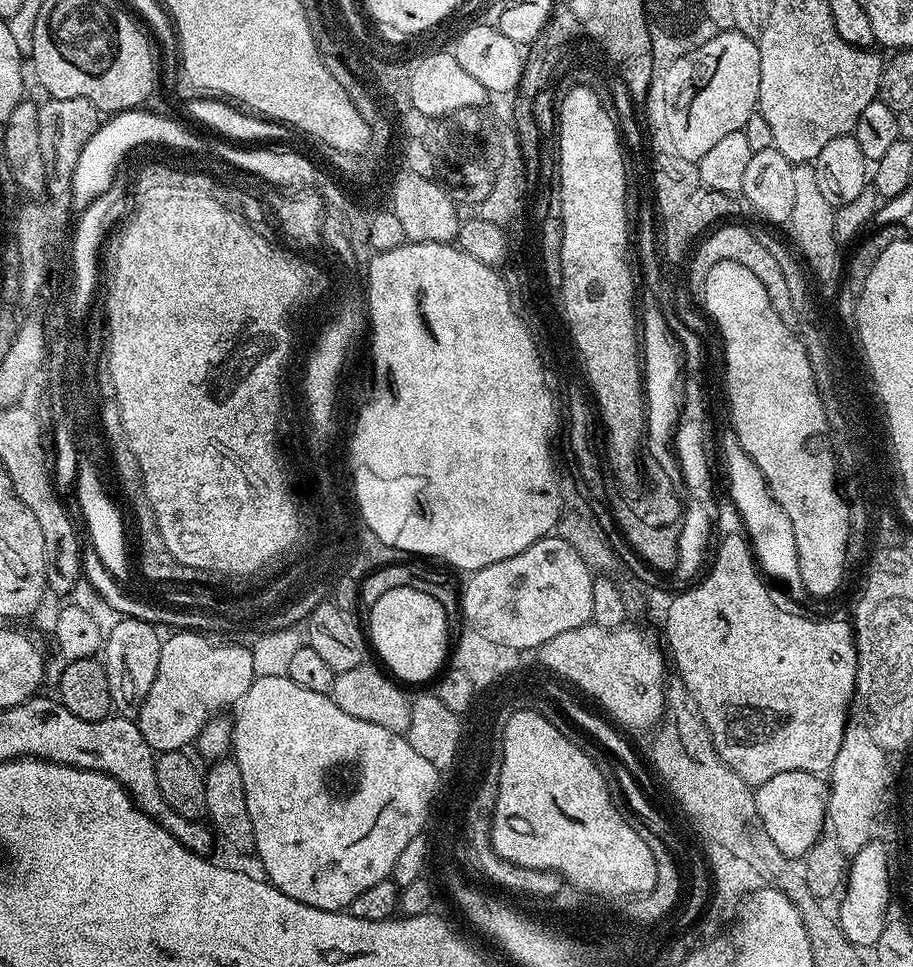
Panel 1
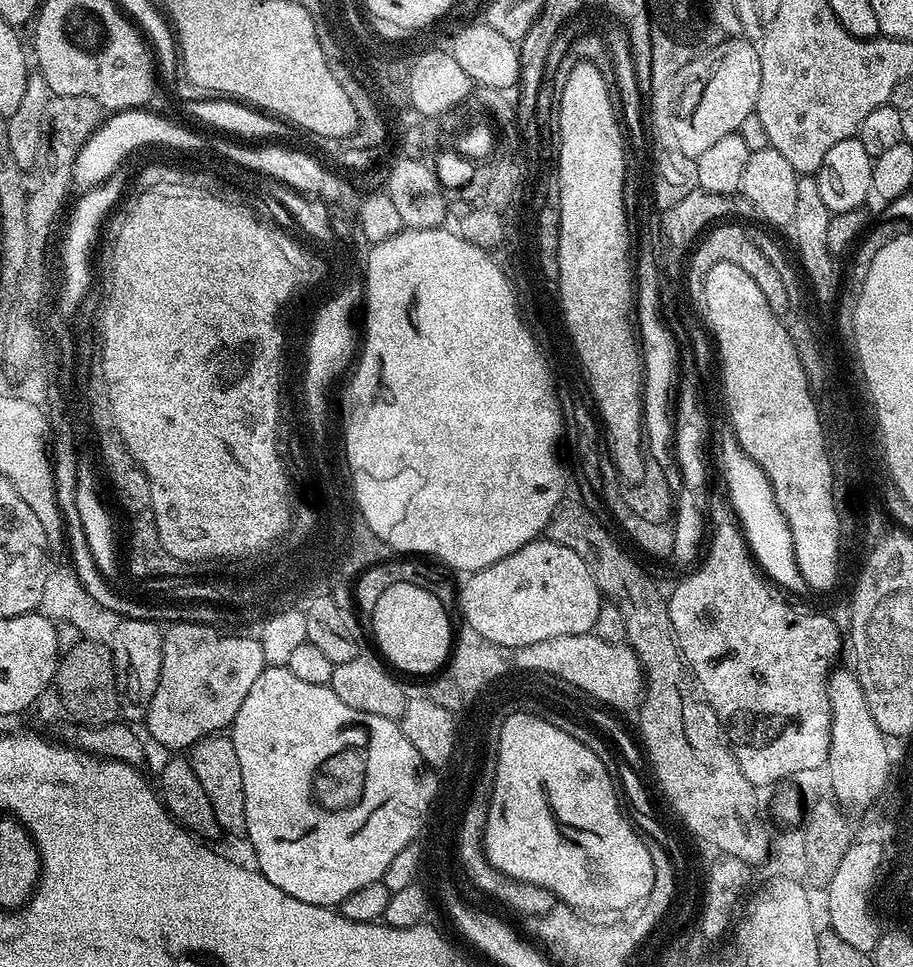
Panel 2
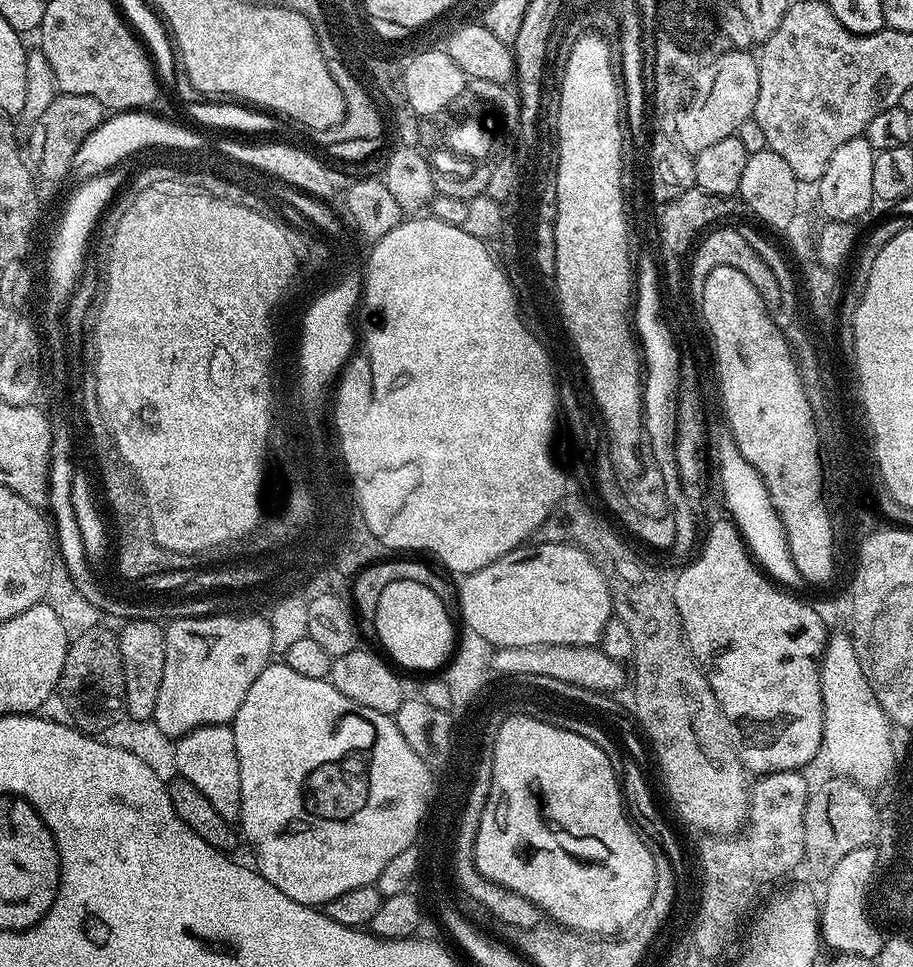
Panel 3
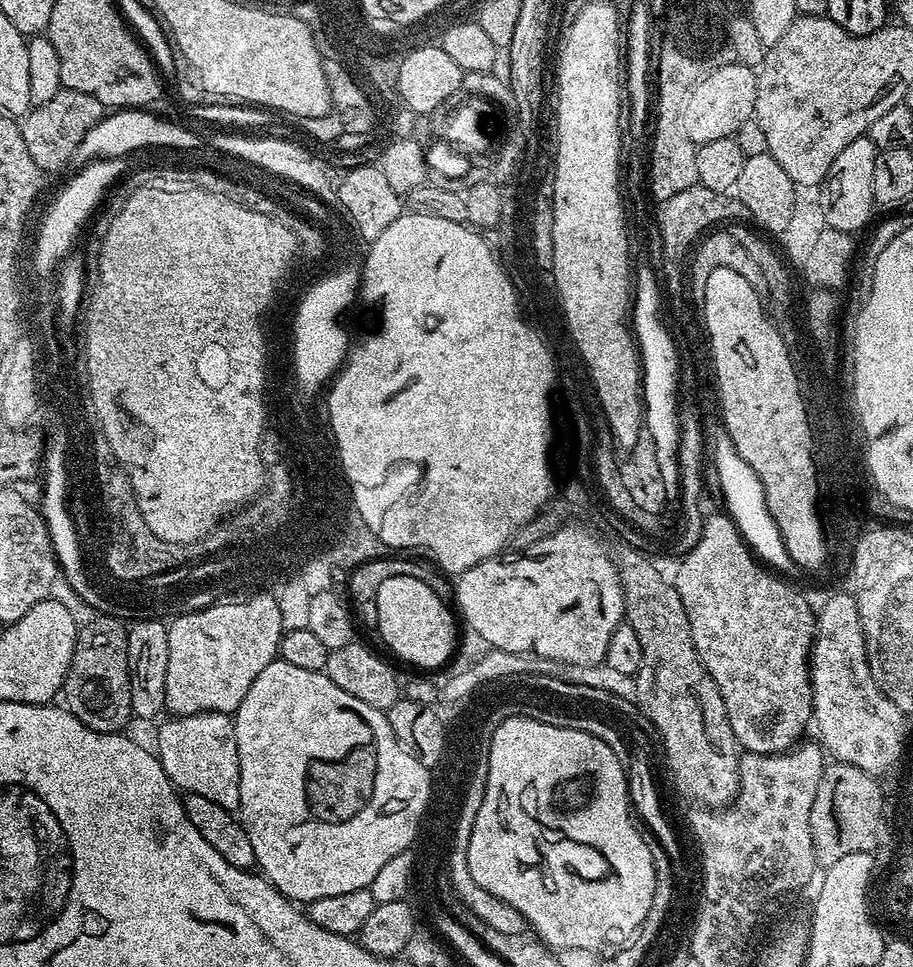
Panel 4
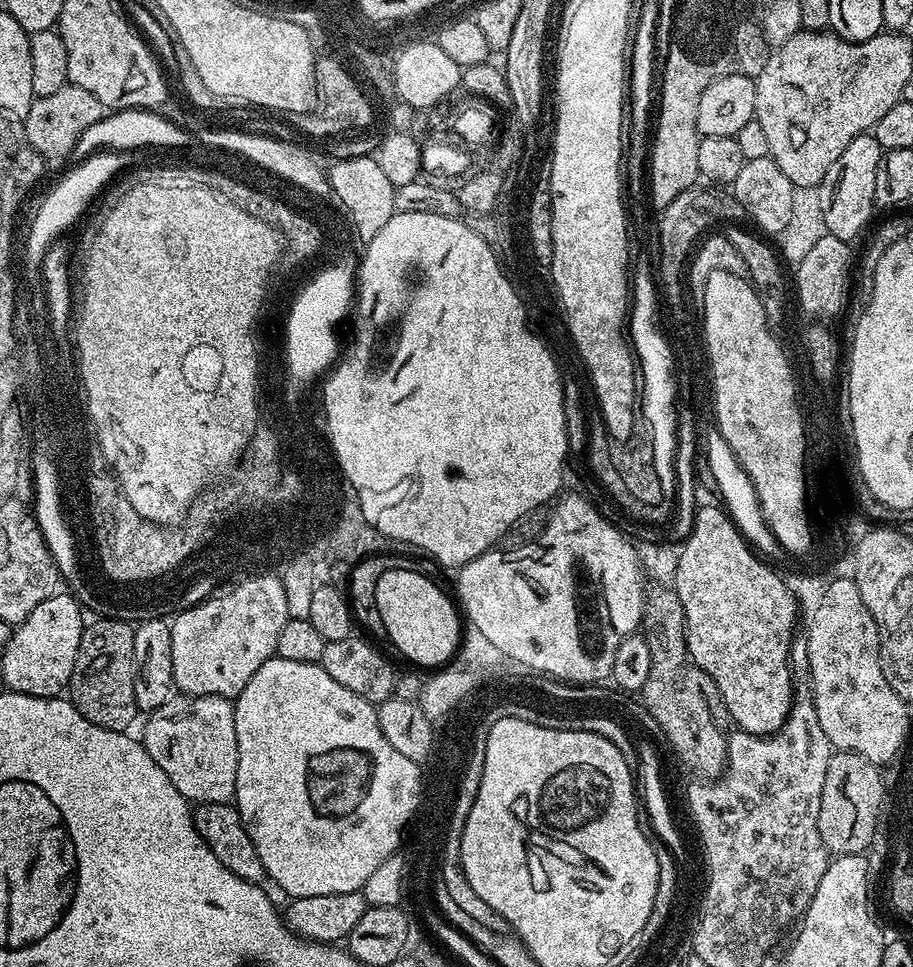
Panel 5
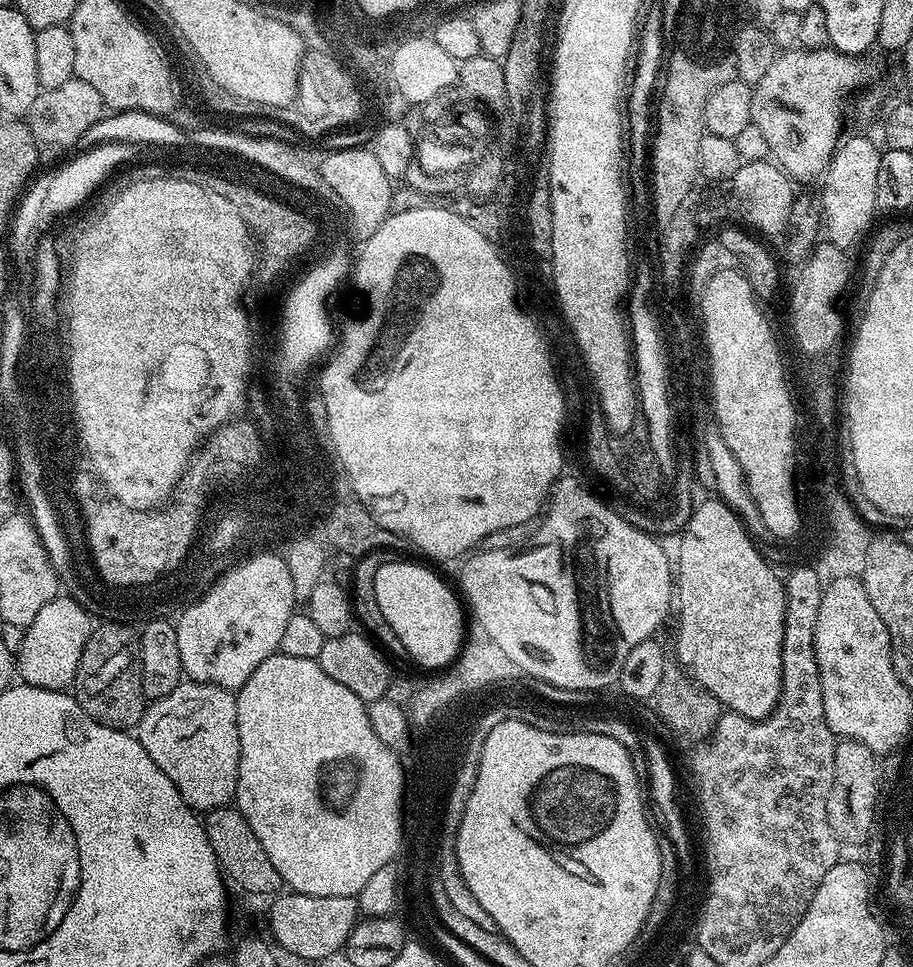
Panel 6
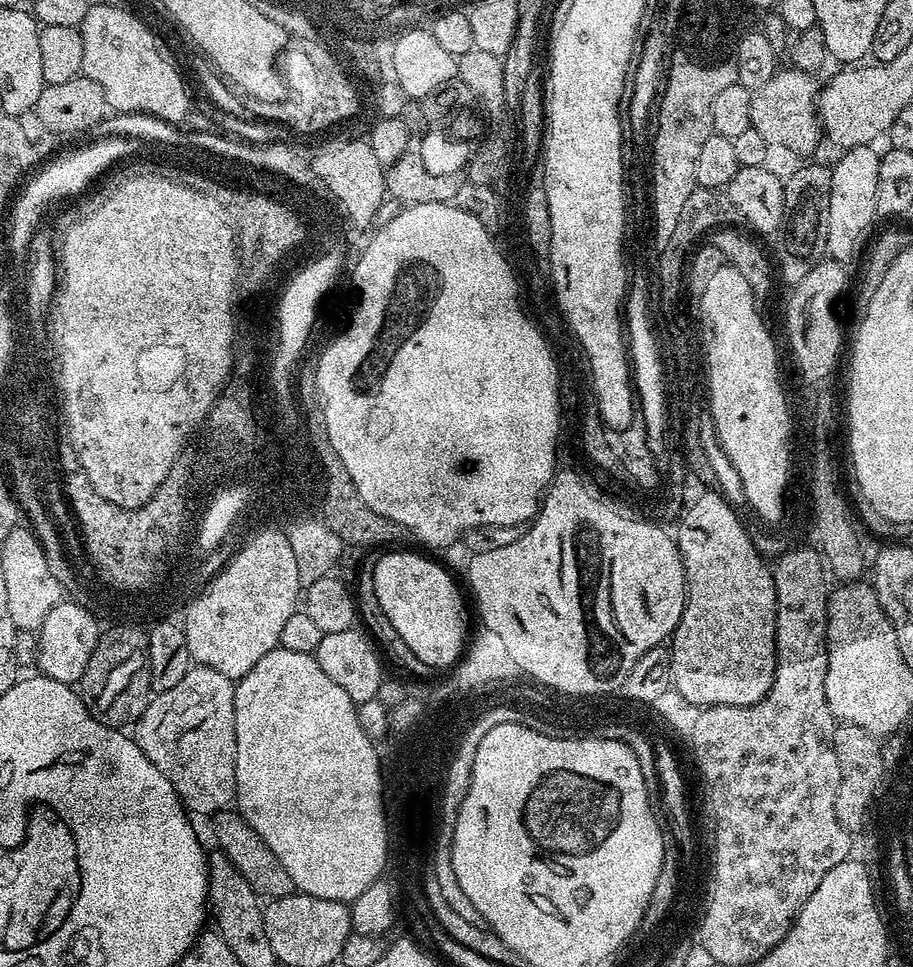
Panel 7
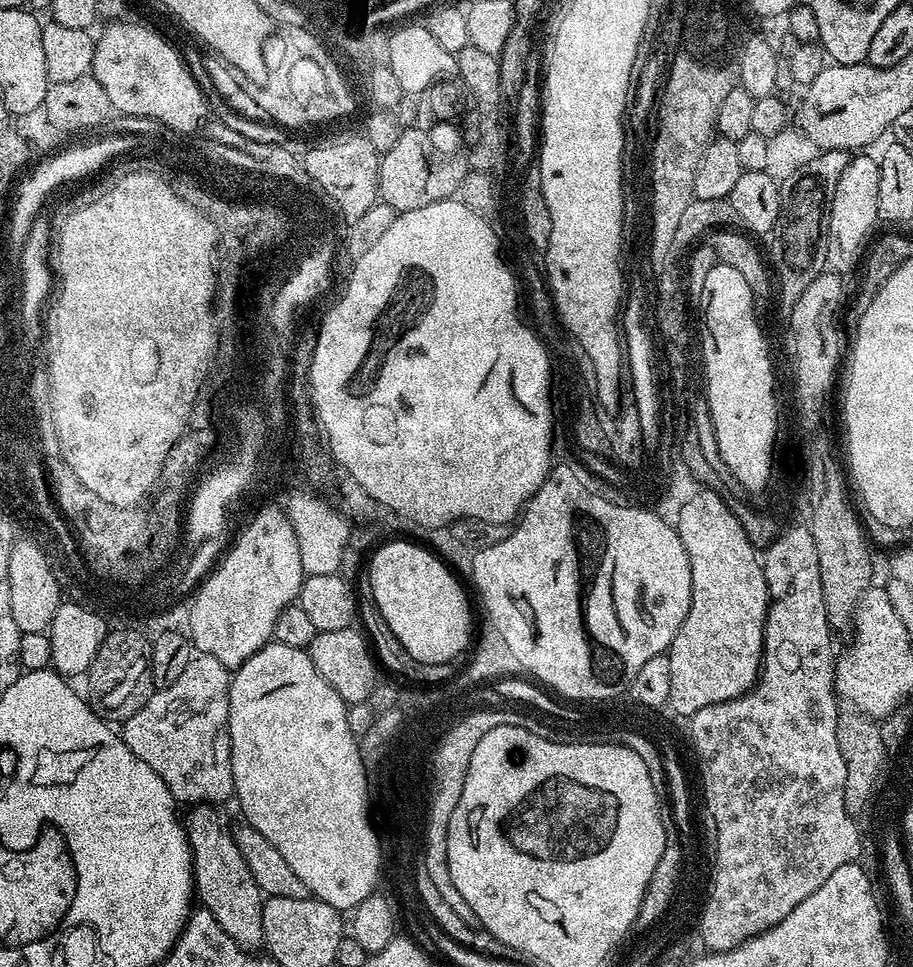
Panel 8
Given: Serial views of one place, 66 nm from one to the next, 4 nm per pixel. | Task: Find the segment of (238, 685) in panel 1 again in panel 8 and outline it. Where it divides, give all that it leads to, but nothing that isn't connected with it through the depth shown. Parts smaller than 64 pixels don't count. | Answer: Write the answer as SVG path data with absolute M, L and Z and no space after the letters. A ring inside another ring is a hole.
M283 507L262 509L252 521L243 525L243 529L250 535L244 546L237 551L228 548L219 563L196 588L190 600L189 626L186 629L197 653L218 658L218 662L230 670L241 668L254 653L270 643L278 616L286 605L299 597L300 588L306 579L302 570L302 557L298 554L296 531ZM262 538L266 538L267 547L264 551L264 544L260 541Z

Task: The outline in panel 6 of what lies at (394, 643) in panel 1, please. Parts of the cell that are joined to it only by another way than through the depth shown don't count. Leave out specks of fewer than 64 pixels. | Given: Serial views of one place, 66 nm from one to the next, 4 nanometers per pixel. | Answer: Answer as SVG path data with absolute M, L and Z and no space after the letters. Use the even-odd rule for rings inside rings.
M389 559L374 574L374 595L378 597L383 617L405 647L409 661L424 668L444 670L460 655L466 639L465 609L461 597L448 589L438 573L431 572L424 564Z

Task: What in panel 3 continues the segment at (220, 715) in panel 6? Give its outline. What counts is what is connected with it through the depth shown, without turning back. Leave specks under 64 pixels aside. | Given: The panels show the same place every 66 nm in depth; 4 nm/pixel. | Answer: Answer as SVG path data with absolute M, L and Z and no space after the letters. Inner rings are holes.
M211 724L195 728L193 732L179 737L175 741L175 746L179 779L198 786L198 790L206 794L210 806L214 806L214 810L218 810L218 814L222 814L224 820L239 821L242 806L242 778L231 727L226 724Z

